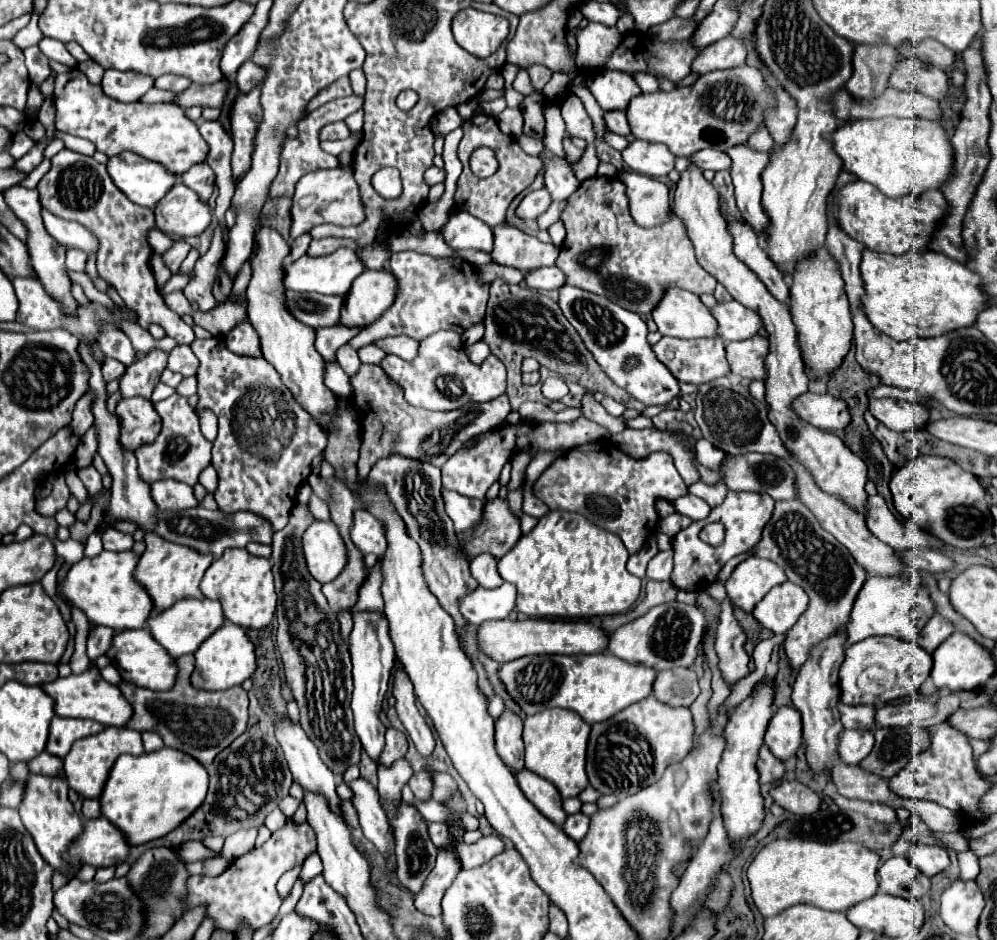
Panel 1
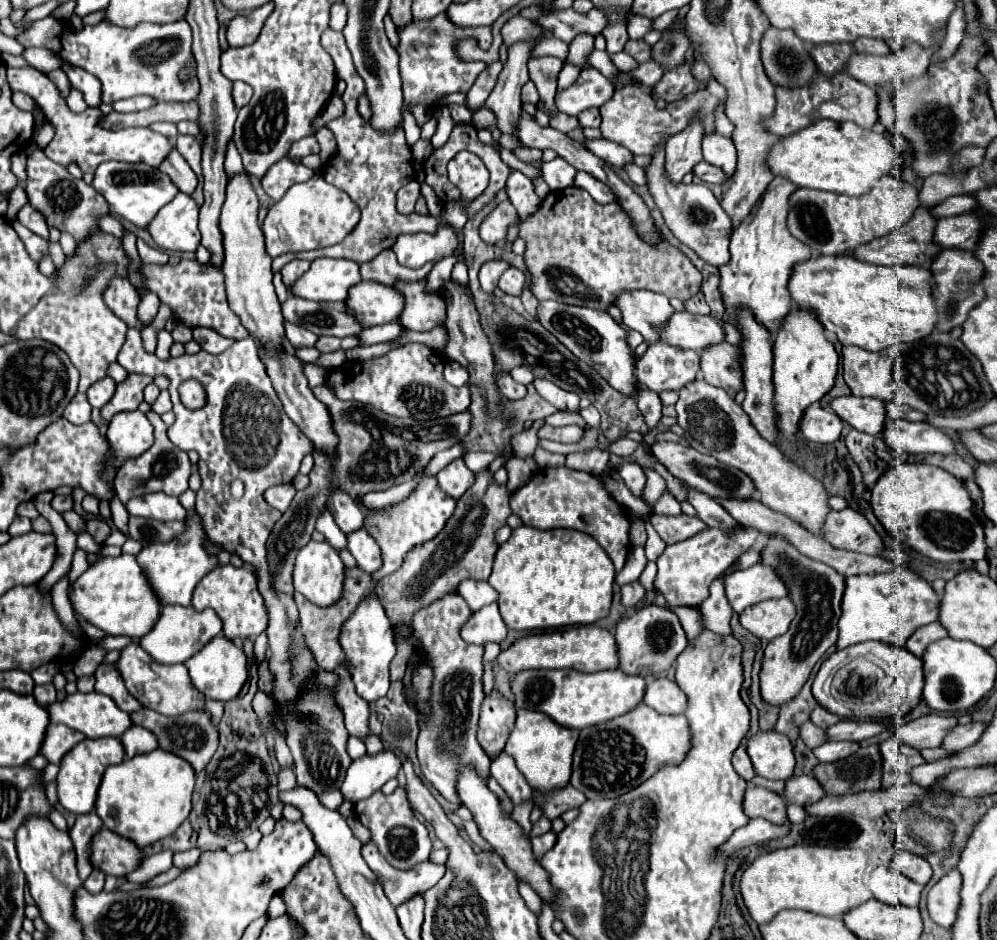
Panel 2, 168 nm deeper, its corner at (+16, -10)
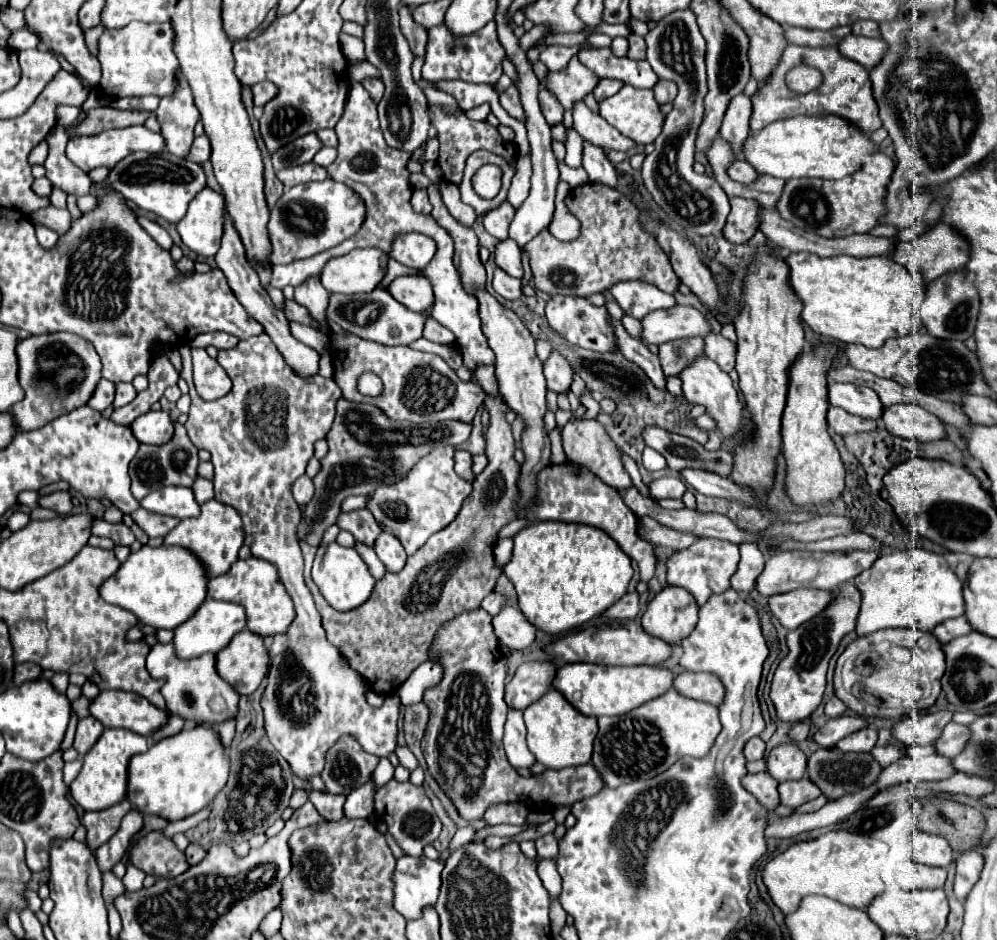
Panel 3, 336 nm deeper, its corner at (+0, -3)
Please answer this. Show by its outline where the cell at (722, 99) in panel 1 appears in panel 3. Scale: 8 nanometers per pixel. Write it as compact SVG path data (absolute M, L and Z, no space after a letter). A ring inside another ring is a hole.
M624 85L616 95L600 101L598 113L614 129L618 129L624 137L628 137L628 139L632 139L634 143L640 143L640 145L654 143L654 139L660 135L660 129L662 129L662 123L664 123L664 115L660 113L660 107L656 105L652 89L636 89L632 85Z

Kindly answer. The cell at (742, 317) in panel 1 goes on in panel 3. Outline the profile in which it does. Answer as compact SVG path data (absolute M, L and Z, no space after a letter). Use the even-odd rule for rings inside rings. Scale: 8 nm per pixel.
M684 305L652 311L648 313L648 317L642 317L640 323L642 323L640 339L646 345L662 345L666 341L694 337L694 335L706 337L710 333L710 325L704 319L704 315L694 307L684 307Z

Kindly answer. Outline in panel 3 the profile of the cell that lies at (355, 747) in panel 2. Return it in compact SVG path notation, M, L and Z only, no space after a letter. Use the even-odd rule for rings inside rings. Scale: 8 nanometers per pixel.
M379 758L379 763L372 773L372 777L375 782L375 791L384 786L393 778L394 769L395 768L387 758Z

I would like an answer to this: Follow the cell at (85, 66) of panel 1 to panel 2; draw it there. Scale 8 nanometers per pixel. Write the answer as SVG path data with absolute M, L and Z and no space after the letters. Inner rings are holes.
M70 86L70 94L68 94L68 98L66 98L66 104L70 106L72 112L84 112L84 110L88 108L88 104L86 104L86 100L84 100L84 94L82 94L80 90L72 88L72 86Z

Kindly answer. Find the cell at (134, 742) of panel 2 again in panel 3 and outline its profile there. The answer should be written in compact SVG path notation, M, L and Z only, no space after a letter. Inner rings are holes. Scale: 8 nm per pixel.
M170 715L170 721L156 735L152 735L152 741L162 739L162 737L170 737L170 735L176 735L176 733L182 731L182 727L184 727L184 721L180 717L176 717L176 715Z

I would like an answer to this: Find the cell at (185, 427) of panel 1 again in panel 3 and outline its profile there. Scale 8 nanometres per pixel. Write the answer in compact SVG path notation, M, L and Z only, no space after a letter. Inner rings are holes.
M176 423L176 433L174 439L168 441L166 445L154 447L154 445L140 445L136 457L132 459L130 465L130 479L132 479L132 495L140 501L148 493L166 487L166 485L184 485L192 487L194 477L198 475L198 449L190 441L184 425Z

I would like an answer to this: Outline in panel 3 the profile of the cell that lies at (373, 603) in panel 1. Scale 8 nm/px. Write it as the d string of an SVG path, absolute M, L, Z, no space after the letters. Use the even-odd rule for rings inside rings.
M448 445L434 449L426 457L422 457L406 473L406 477L392 485L380 485L366 501L366 507L376 517L376 523L380 523L382 531L388 531L398 537L408 555L416 553L430 535L450 525L458 515L462 501L472 491L472 483L456 475L452 453L454 447Z

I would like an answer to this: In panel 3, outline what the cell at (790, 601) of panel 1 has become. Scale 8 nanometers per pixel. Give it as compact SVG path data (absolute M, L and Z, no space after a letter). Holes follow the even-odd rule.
M798 589L770 597L770 613L786 627L798 629L802 623L820 615L826 605L832 605L836 593L820 589Z

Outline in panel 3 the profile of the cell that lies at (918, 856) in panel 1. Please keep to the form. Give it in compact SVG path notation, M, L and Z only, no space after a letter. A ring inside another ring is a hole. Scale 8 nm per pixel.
M914 831L912 835L914 857L918 863L932 867L948 867L954 859L954 851L944 837L928 835L924 831Z

